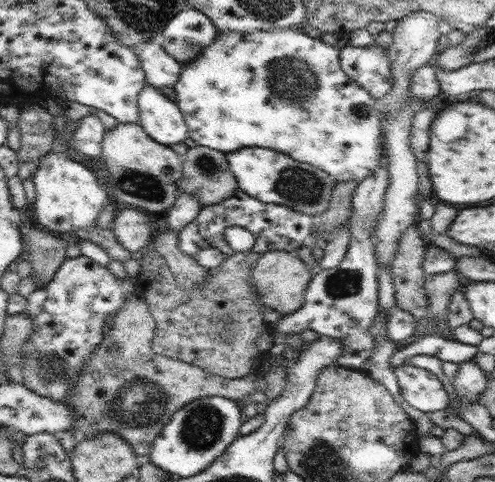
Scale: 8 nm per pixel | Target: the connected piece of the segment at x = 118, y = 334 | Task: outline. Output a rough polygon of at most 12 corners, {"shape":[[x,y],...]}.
{"shape":[[129,294],[74,391],[74,437],[115,432],[139,464],[200,397],[242,403],[261,374],[223,379],[154,353]]}

